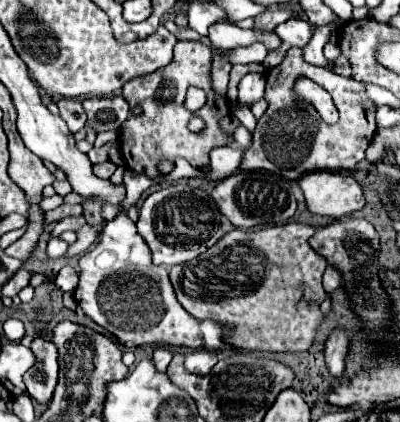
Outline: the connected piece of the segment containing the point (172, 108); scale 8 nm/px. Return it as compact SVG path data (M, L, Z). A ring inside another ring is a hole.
M179 41L179 43L175 45L173 61L171 61L167 67L155 71L153 75L137 77L137 79L125 83L125 87L123 87L123 97L129 101L131 107L135 107L135 105L141 105L141 107L143 107L143 115L141 115L141 117L129 117L129 119L123 123L123 127L121 127L123 159L125 159L125 165L127 165L129 169L133 169L133 171L137 171L137 173L145 173L147 177L155 179L155 177L159 177L159 169L157 169L159 159L171 159L171 161L175 161L177 157L185 157L185 159L197 169L197 167L203 167L203 165L209 163L209 151L211 151L211 149L223 147L223 145L231 145L231 143L233 143L233 137L231 137L229 133L225 133L225 131L221 129L221 125L219 125L221 119L229 115L231 107L229 107L229 99L223 97L223 95L217 95L217 93L213 91L213 87L211 87L211 79L209 79L209 75L211 75L211 59L213 59L211 49L209 49L207 45L203 45L201 41ZM189 87L199 87L199 89L203 89L203 91L207 93L207 105L201 107L201 109L195 111L195 113L187 111L185 105L183 105ZM193 115L199 115L199 117L207 123L207 129L205 129L203 133L191 133L191 131L187 129L187 123L189 123L189 119L191 119Z

